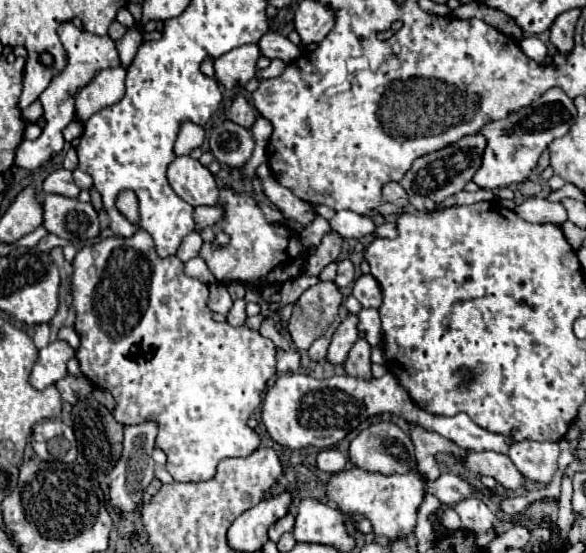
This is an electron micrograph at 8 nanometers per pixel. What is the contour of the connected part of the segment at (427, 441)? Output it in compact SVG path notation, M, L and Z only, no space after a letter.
M408 424L408 426L410 426L410 438L416 446L418 468L428 480L438 478L438 464L436 464L436 458L434 458L438 452L450 452L456 458L466 454L452 440L446 440L444 436L438 436L438 432L426 432L426 428L422 428L420 424Z

